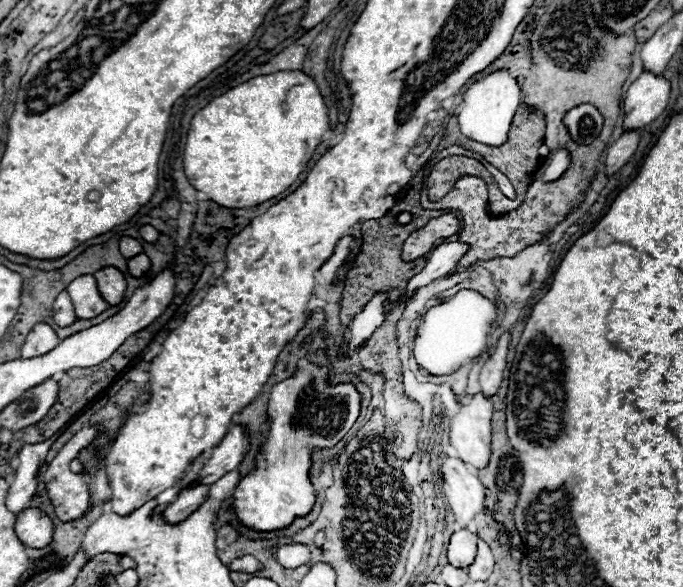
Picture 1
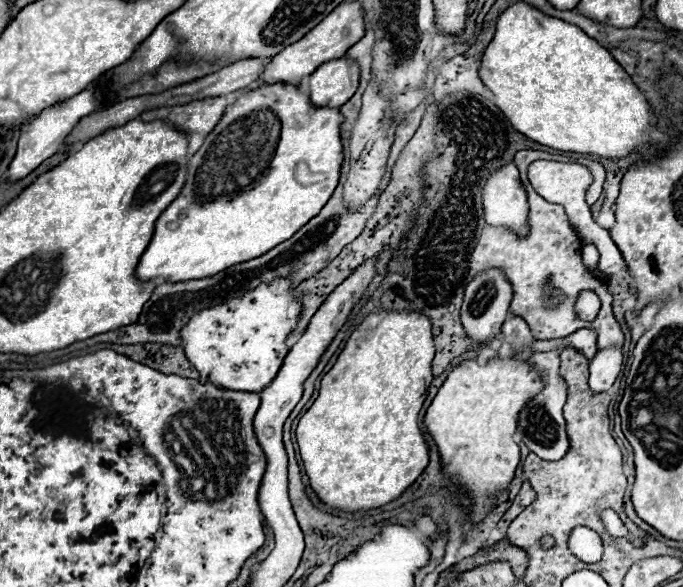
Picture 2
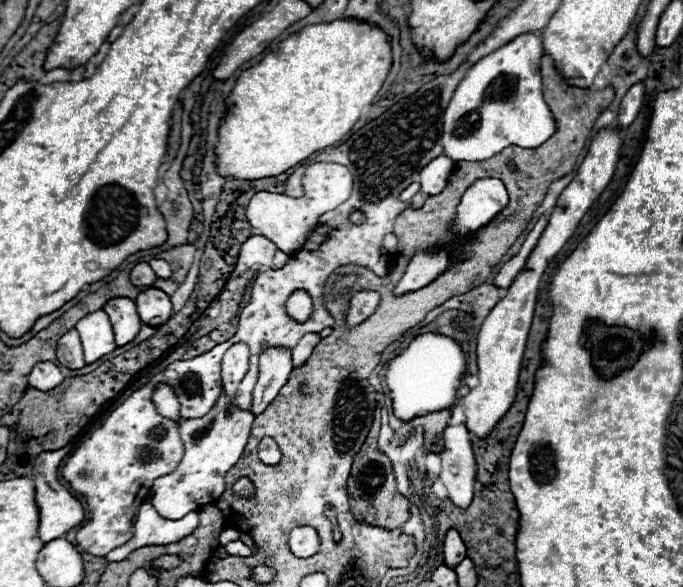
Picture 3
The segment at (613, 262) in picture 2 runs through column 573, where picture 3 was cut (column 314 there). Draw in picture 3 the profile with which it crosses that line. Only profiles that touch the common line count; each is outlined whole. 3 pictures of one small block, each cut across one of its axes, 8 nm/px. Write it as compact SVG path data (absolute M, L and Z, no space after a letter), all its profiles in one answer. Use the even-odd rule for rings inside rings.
M318 162L318 164L312 164L306 168L306 172L302 176L302 186L304 186L302 198L290 198L290 196L272 194L272 192L258 192L258 194L254 194L254 198L250 200L250 204L246 208L246 218L248 218L250 226L258 234L262 234L262 236L270 238L274 244L278 244L280 250L284 250L286 254L294 254L302 248L302 244L314 230L320 214L334 210L350 196L352 174L342 164Z

